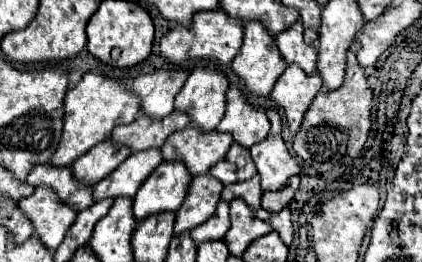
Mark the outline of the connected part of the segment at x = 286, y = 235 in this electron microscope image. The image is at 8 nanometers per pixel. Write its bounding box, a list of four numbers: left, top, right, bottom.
[256,207,294,245]

